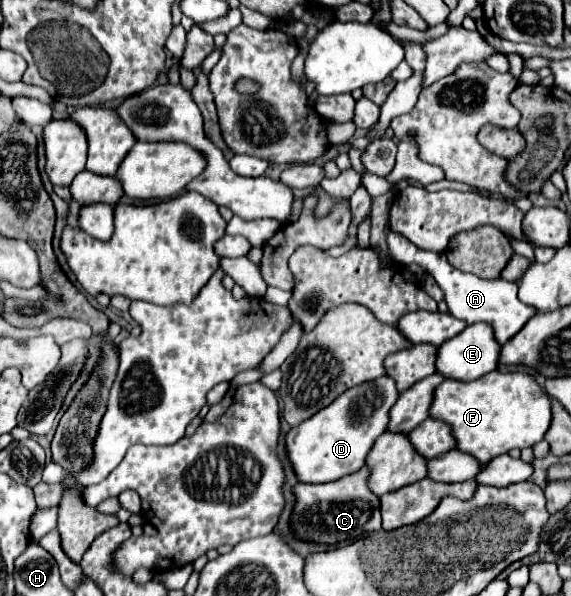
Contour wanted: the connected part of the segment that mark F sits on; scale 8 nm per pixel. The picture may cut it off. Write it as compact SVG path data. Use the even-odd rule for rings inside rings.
M491 371L469 383L443 381L433 393L429 417L447 423L455 437L455 449L473 455L483 465L483 459L495 459L513 447L539 443L551 423L551 401L533 377Z

